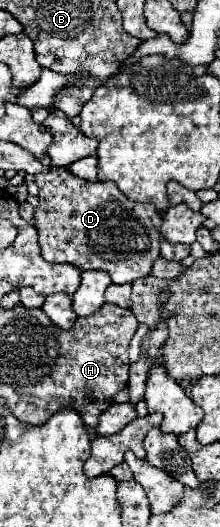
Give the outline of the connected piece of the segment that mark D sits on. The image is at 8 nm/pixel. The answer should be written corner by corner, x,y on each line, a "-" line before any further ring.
50,168
48,172
40,172
36,174
36,180
38,184
38,208
36,208
36,214
34,214
34,228
38,230
38,244
40,244
40,250
42,250
42,258
46,262
52,262
52,264
72,264
80,270
104,270
110,274
112,282
114,284
124,284
124,282
134,282
138,278
144,278
150,274
152,270
152,262
160,256
160,222
162,222
162,216
160,212
152,206
152,204
140,204
140,202
132,202
128,200
114,182
86,182
86,180
80,180
76,178
68,168

